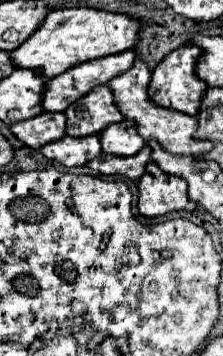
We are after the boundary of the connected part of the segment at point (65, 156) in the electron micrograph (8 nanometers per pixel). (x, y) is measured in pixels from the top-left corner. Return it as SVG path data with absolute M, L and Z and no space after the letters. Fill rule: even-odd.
M95 134L85 136L85 138L63 136L63 138L43 146L41 154L51 162L59 162L67 168L73 168L73 166L83 166L85 162L99 156L101 144L99 144L99 138Z

